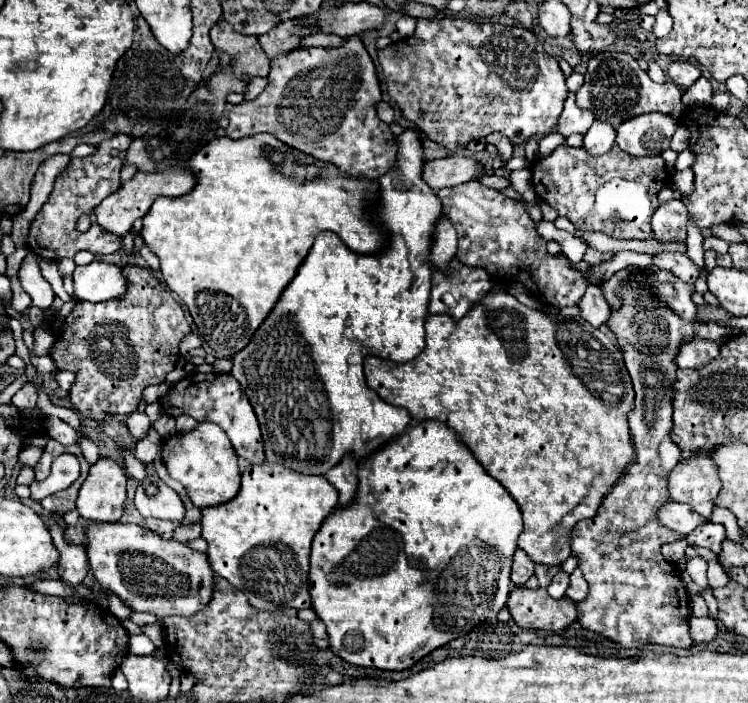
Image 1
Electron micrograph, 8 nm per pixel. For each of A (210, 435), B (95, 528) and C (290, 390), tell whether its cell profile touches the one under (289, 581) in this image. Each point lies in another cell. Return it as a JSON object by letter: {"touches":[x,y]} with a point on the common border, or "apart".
{"A":{"touches":[228,500]},"B":{"touches":[209,565]},"C":{"touches":[291,468]}}

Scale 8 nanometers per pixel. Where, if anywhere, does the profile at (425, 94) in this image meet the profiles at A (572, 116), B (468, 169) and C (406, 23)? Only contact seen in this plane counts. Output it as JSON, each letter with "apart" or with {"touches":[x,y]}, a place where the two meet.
{"A":{"touches":[558,118]},"B":{"touches":[455,153]},"C":{"touches":[413,33]}}

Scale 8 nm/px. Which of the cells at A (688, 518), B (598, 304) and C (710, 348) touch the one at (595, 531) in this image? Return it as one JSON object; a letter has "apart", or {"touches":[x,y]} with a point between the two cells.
{"A":{"touches":[662,524]},"B":{"touches":[608,318]},"C":{"touches":[690,340]}}

